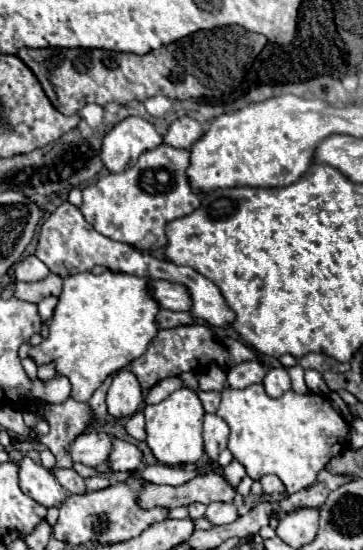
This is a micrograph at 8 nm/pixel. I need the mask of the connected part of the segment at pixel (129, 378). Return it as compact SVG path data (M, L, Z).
M119 370L113 376L105 402L107 402L107 410L111 416L115 416L115 418L133 416L143 404L141 386L139 386L135 374L129 370Z

